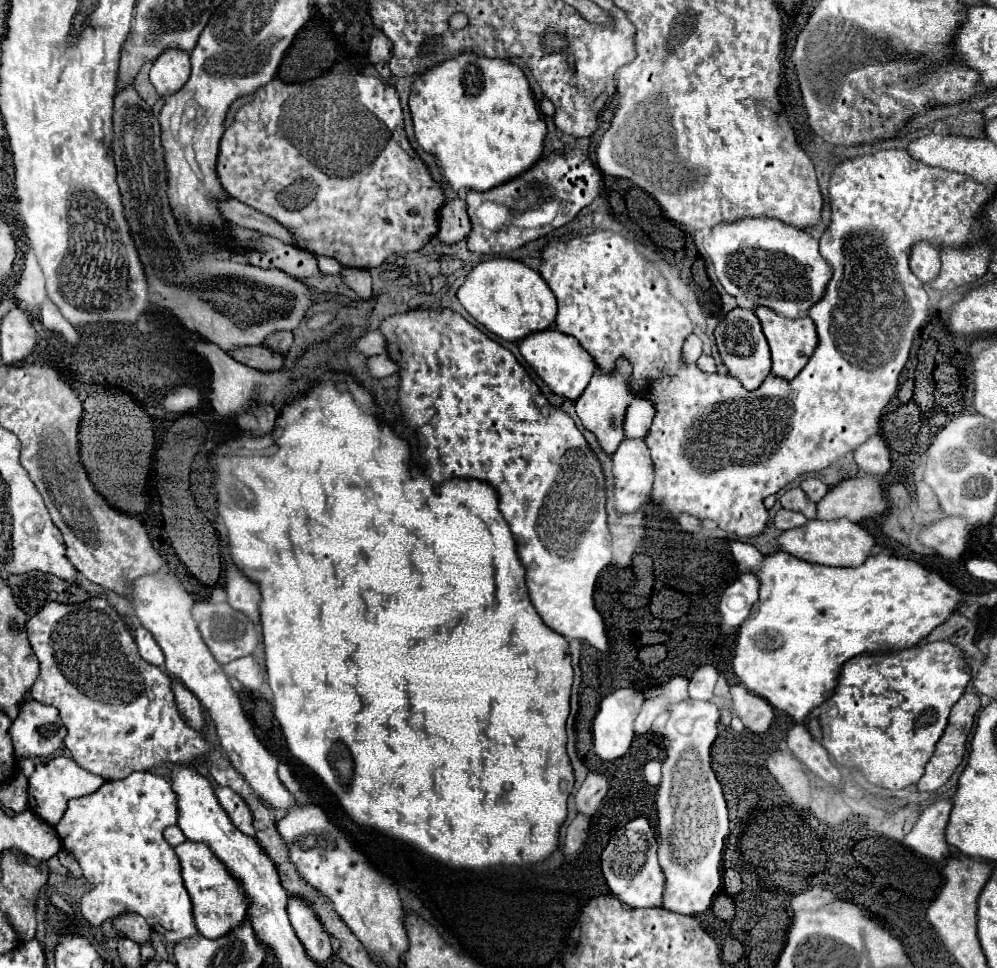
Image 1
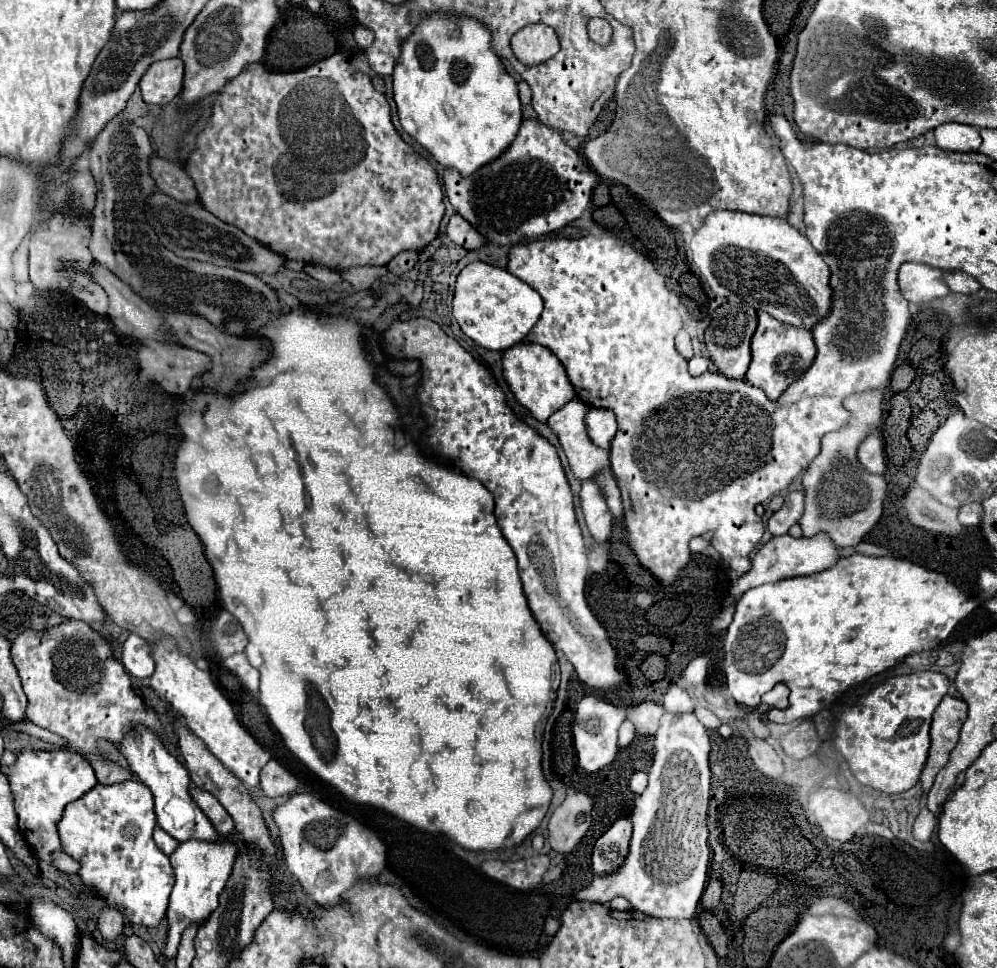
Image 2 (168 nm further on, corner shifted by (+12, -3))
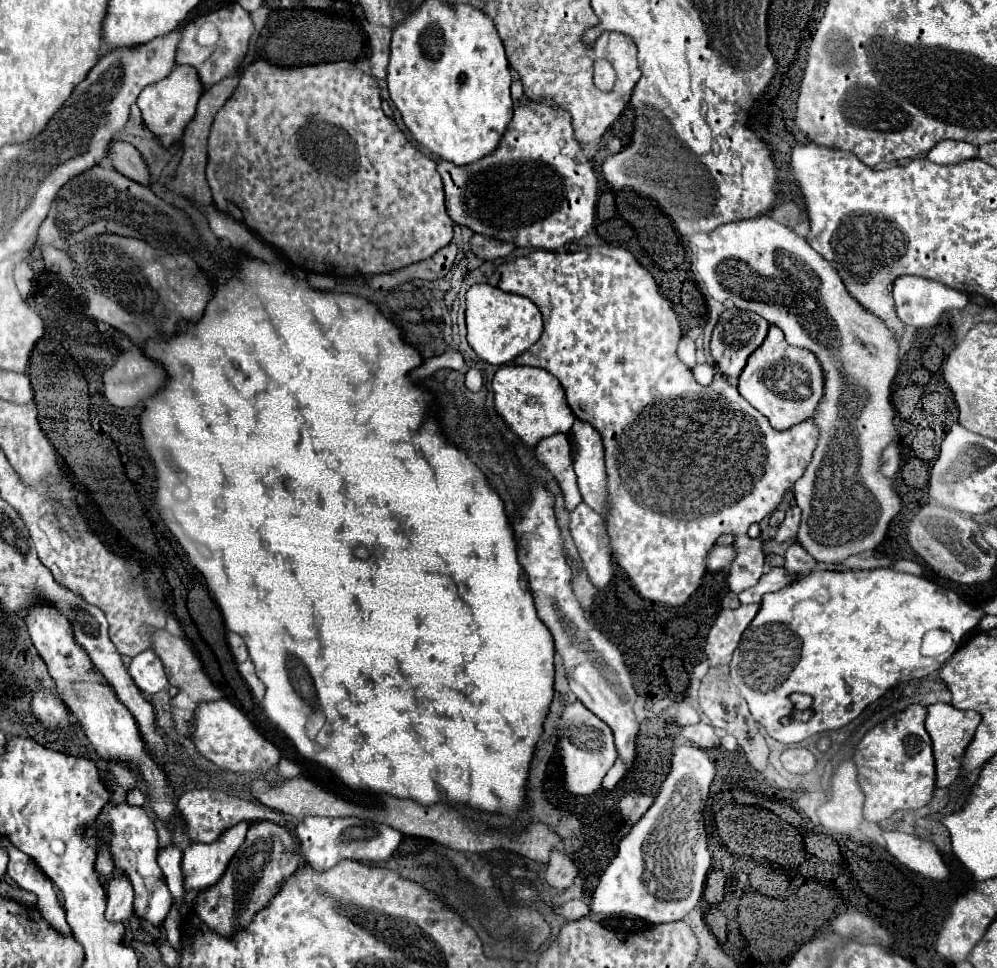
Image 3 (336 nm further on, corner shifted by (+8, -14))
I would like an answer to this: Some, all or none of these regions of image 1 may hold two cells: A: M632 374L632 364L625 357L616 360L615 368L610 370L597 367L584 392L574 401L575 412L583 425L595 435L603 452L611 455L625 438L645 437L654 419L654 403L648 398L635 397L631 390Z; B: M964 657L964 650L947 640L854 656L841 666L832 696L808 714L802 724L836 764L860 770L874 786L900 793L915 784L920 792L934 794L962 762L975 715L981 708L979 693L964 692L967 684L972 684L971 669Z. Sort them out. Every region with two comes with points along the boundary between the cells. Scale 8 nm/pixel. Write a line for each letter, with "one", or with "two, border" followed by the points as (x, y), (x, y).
A: two, border (634, 396), (627, 406), (623, 420), (623, 434), (625, 437)
B: two, border (964, 692), (949, 711), (946, 725), (915, 784)

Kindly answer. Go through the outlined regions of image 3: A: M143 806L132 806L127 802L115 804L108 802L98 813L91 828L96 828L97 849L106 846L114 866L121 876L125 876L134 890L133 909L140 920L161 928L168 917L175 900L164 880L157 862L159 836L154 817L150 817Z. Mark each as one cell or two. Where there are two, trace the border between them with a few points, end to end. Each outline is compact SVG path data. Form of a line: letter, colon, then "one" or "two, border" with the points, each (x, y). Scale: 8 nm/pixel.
A: one

